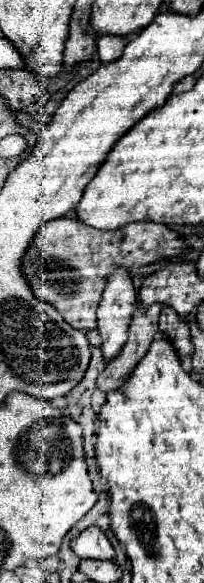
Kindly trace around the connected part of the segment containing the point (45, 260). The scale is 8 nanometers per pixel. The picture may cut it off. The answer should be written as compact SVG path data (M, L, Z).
M55 218L39 228L23 258L23 272L41 302L55 306L67 324L77 330L97 326L95 310L101 300L105 278L113 268L143 266L185 250L183 238L165 224L133 222L117 230L97 230L77 218Z

